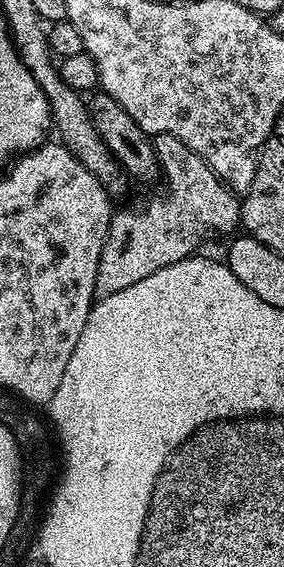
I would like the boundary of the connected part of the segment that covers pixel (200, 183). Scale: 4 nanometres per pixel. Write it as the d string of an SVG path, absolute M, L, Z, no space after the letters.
M159 133L153 142L158 152L160 177L167 185L162 193L148 198L143 205L135 209L119 208L110 218L108 235L96 267L95 298L116 295L116 291L124 291L124 287L132 287L132 283L156 275L160 267L195 256L209 233L233 234L233 229L239 228L242 216L239 194L210 170L205 159L176 139L176 135Z

